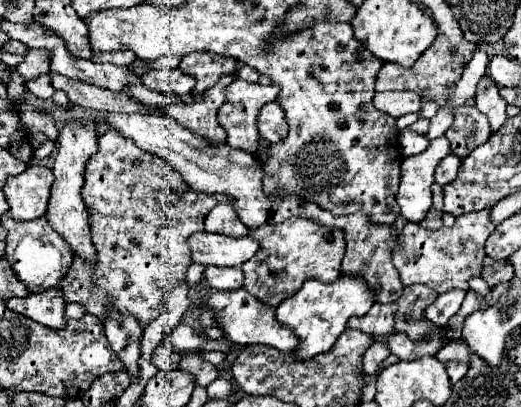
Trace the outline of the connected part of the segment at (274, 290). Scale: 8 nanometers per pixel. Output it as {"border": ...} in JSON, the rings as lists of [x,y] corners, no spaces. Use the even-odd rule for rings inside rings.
{"border":[[[288,218],[282,224],[258,226],[250,230],[250,236],[260,242],[260,250],[242,266],[246,276],[244,290],[268,306],[280,306],[308,278],[332,282],[340,276],[340,262],[346,252],[344,232],[340,228],[322,226],[312,218]]]}

